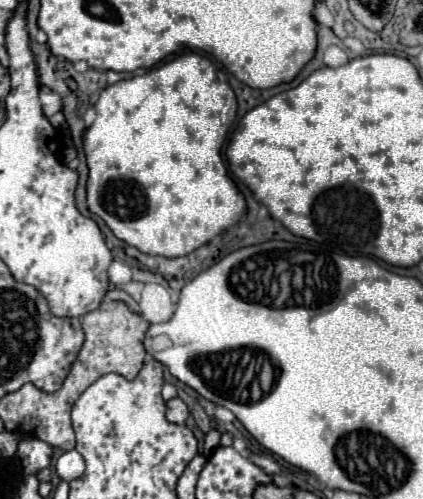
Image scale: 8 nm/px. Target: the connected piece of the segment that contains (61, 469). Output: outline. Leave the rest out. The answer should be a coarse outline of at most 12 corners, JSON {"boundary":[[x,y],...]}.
{"boundary":[[76,450],[56,460],[56,474],[66,482],[82,476],[84,460]]}

